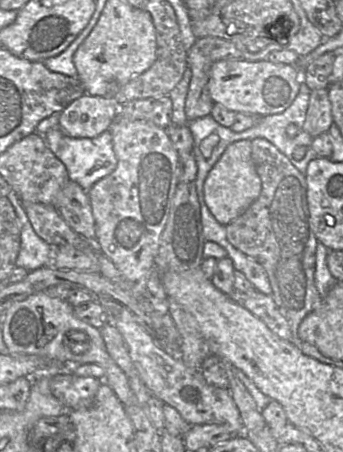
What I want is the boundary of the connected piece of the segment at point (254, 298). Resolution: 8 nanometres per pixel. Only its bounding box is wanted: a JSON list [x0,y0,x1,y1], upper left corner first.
[229,289,290,342]

